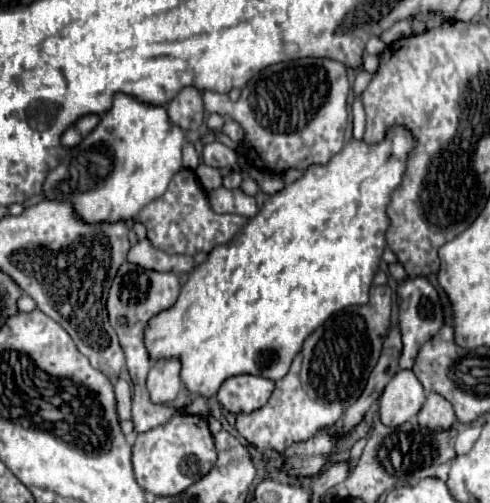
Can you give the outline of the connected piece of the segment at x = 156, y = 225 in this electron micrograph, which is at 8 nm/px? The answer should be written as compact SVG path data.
M179 170L171 182L165 194L157 200L153 200L149 206L141 210L137 216L141 224L147 228L147 240L167 252L167 254L189 254L193 256L195 252L211 252L219 244L227 244L245 224L247 218L239 214L217 214L209 206L207 192L201 188L201 184L195 178L193 170Z

